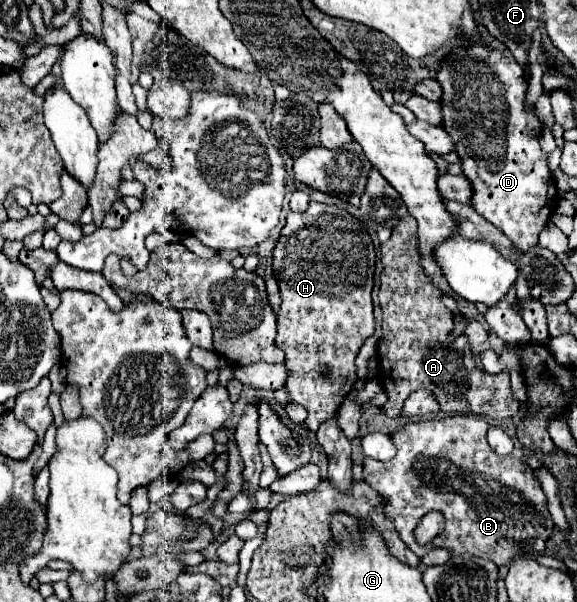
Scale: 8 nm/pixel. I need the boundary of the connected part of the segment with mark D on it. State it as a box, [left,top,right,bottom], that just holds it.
[437,46,557,250]

